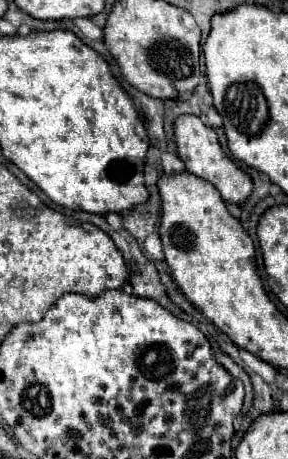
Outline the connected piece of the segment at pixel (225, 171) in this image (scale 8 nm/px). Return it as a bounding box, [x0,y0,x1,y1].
[175,116,253,206]

